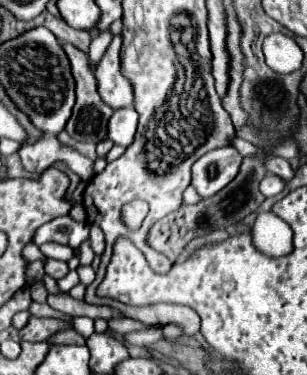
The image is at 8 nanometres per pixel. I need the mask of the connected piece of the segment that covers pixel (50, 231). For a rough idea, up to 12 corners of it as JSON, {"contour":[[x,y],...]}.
{"contour":[[56,217],[42,225],[34,243],[56,241],[78,247],[88,237],[88,223]]}

